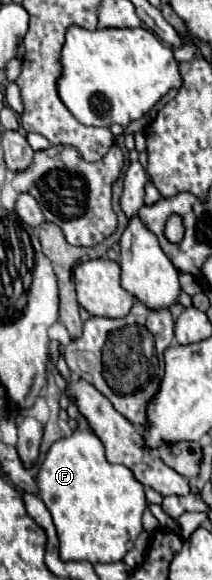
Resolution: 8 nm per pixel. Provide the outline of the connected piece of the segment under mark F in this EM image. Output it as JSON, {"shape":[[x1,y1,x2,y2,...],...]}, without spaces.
{"shape":[[75,402,69,404,67,414,69,414,69,418,77,420,77,428,73,430,73,434,69,438,61,438,51,446,51,450,47,452,39,472,35,476,35,482,39,488,39,498,49,508,53,522,57,526,57,536,61,542,59,556,65,562,69,562,69,560,85,560,91,564,119,562,133,548,137,536,143,530,141,518,147,508,143,484,131,474,131,470,127,466,107,462,101,440,95,436,91,426,87,426,87,418,83,418,83,414,79,414,79,410,75,410]]}

